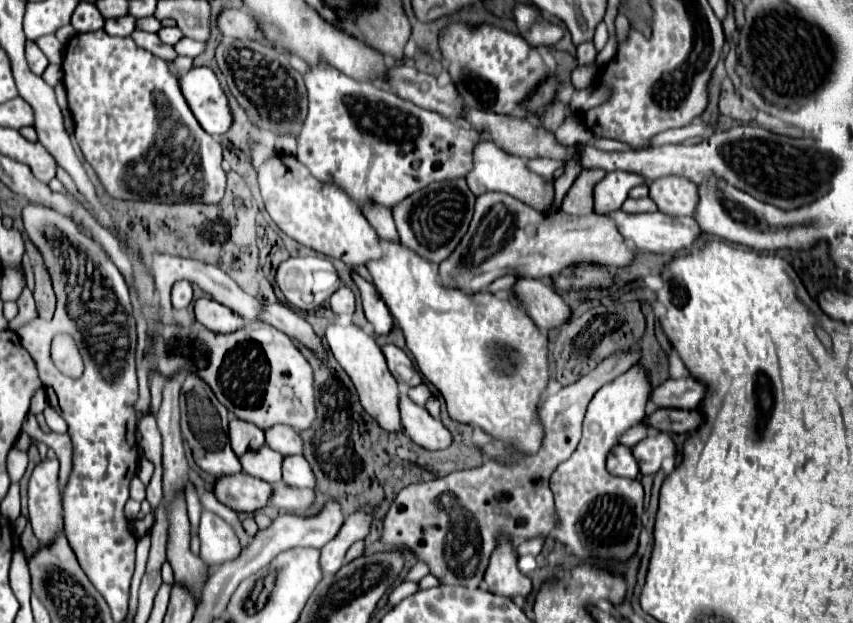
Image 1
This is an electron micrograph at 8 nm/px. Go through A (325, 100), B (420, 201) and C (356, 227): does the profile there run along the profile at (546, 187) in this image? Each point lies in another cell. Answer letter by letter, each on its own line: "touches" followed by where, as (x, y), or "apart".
A: touches (472, 158)
B: touches (470, 188)
C: apart

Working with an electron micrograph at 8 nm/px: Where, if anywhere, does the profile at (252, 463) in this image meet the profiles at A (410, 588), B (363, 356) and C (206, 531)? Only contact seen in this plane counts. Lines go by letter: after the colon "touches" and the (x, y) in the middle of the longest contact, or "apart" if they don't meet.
A: apart
B: apart
C: apart

